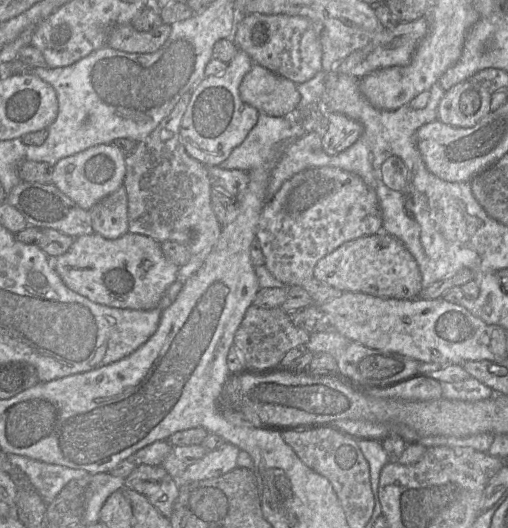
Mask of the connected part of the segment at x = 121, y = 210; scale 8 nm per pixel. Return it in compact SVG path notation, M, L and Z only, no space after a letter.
M124 185L97 202L90 210L93 232L115 240L128 232L128 199Z

